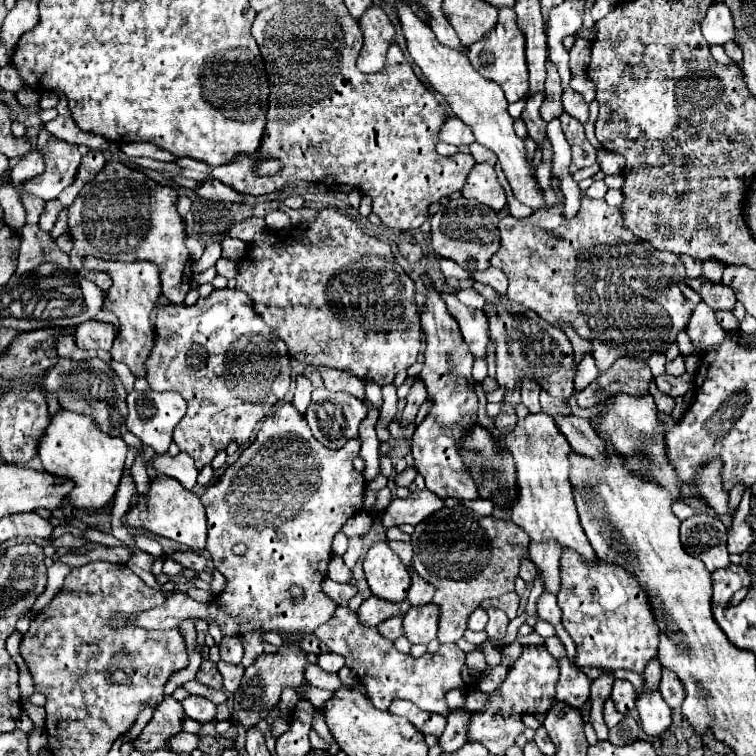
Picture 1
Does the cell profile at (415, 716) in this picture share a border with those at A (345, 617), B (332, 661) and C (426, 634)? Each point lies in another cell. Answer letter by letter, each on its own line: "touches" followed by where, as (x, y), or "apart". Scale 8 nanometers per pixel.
A: touches (418, 707)
B: apart
C: apart

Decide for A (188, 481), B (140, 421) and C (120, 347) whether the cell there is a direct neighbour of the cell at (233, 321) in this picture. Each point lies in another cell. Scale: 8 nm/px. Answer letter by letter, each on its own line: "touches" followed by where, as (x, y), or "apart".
A: touches (191, 458)
B: touches (182, 397)
C: touches (147, 359)

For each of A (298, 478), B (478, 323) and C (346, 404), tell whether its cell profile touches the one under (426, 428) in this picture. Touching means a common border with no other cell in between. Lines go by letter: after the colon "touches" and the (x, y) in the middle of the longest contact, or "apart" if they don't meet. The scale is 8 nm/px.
A: apart
B: touches (457, 324)
C: apart

